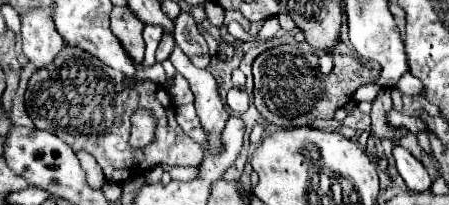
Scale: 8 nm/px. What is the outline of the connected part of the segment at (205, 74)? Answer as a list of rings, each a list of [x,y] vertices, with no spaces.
[[[175,43],[173,53],[171,53],[171,63],[175,69],[189,81],[191,91],[195,95],[195,109],[201,119],[201,125],[209,133],[209,143],[211,145],[221,145],[221,129],[225,127],[225,121],[229,117],[221,95],[217,91],[217,81],[207,69],[199,69],[191,63],[191,59],[181,51],[181,47]]]

